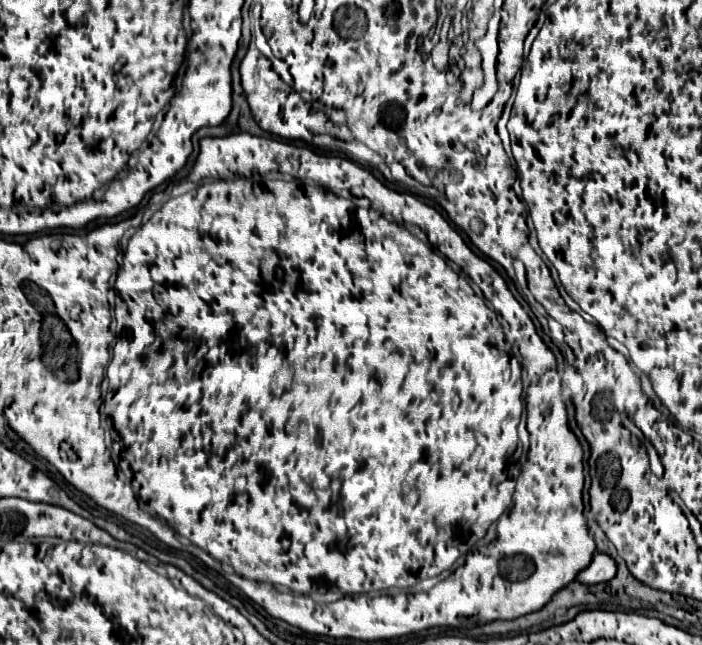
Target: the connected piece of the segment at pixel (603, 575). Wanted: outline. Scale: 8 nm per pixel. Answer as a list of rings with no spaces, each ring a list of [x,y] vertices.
[[[596,552],[592,556],[588,568],[580,570],[576,580],[582,584],[600,584],[600,582],[612,580],[614,576],[616,576],[616,562],[608,554]]]

